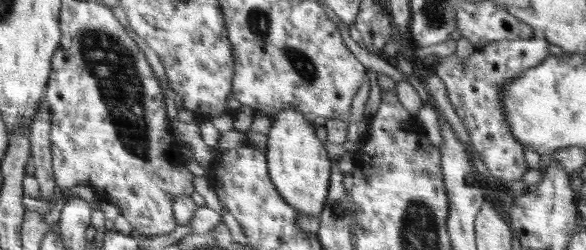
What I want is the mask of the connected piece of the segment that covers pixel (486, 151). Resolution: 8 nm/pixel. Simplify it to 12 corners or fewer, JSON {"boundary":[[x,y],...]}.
{"boundary":[[494,40],[436,67],[489,174],[520,180],[524,148],[502,113],[507,81],[548,40]]}

